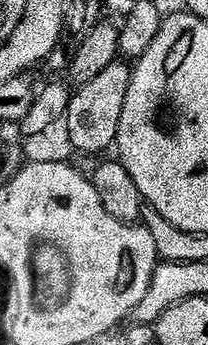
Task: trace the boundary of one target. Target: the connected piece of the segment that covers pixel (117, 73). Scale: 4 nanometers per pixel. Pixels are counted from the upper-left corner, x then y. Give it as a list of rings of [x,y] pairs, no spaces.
[[[118,61],[107,65],[95,81],[84,84],[81,91],[72,96],[69,108],[65,113],[68,122],[68,132],[71,133],[71,145],[74,152],[82,151],[85,155],[101,155],[112,148],[117,142],[119,121],[123,118],[123,105],[127,101],[127,89],[131,85],[133,72],[130,64]]]

